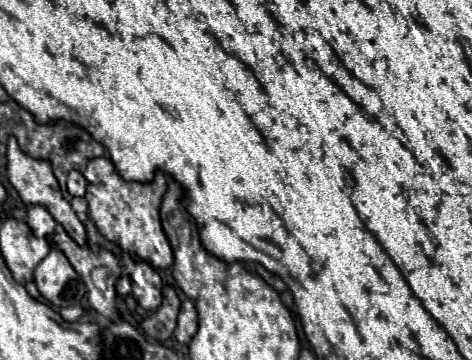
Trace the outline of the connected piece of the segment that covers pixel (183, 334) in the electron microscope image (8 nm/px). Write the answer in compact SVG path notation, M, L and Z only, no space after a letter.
M183 300L181 302L181 312L177 318L177 328L175 328L175 338L181 344L187 344L193 334L197 332L197 310L195 304L191 300Z

